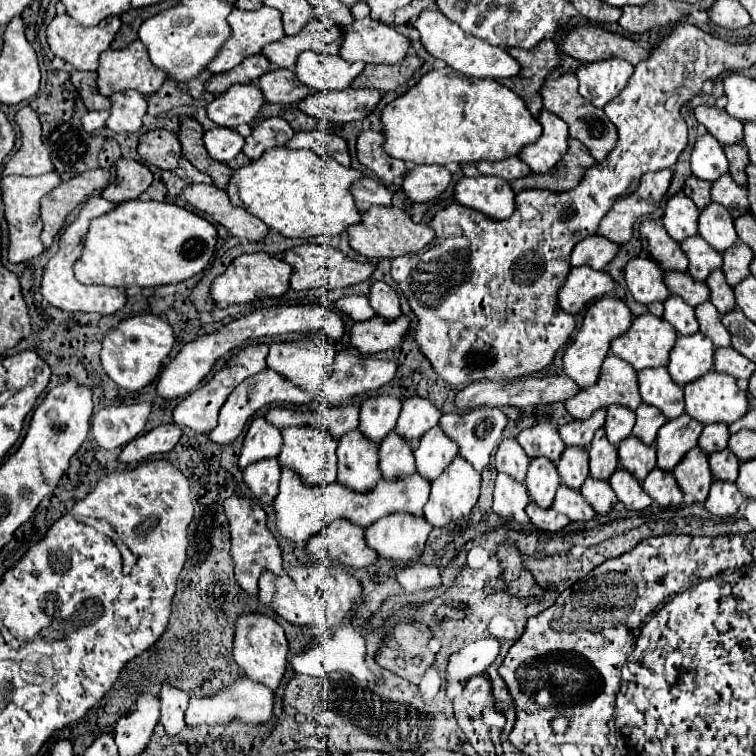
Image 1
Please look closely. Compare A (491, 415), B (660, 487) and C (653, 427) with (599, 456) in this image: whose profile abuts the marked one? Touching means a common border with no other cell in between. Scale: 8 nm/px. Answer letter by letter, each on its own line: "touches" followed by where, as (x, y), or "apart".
A: apart
B: apart
C: apart

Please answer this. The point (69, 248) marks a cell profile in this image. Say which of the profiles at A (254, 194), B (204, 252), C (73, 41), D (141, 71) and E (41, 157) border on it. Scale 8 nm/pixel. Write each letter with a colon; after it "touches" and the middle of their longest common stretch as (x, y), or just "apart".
A: apart
B: touches (81, 253)
C: apart
D: apart
E: apart

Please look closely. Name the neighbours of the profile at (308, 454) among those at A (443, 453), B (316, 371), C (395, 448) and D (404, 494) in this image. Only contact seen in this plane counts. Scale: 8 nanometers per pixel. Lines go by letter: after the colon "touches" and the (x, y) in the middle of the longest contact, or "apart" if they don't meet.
A: apart
B: apart
C: apart
D: touches (303, 480)

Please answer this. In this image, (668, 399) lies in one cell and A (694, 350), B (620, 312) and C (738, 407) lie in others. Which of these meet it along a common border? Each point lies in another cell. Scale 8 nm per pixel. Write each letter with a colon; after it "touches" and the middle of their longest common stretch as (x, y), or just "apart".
A: touches (672, 378)
B: apart
C: touches (683, 399)

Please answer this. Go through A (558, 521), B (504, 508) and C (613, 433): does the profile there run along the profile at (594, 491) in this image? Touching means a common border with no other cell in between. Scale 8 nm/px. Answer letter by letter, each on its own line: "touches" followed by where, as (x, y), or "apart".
A: apart
B: apart
C: apart

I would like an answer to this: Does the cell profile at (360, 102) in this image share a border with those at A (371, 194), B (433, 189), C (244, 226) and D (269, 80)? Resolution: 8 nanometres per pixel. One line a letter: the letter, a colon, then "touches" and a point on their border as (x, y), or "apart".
A: apart
B: apart
C: apart
D: touches (303, 97)

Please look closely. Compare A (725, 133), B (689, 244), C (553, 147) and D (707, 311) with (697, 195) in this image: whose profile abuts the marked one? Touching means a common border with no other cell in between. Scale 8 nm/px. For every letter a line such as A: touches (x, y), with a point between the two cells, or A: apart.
A: apart
B: apart
C: apart
D: apart

